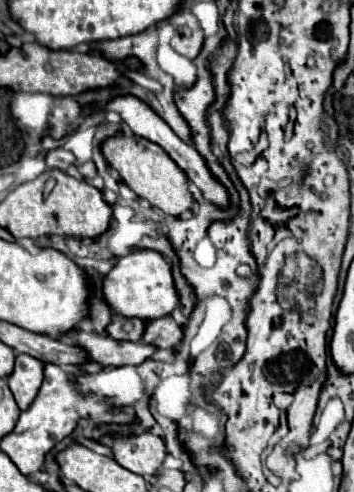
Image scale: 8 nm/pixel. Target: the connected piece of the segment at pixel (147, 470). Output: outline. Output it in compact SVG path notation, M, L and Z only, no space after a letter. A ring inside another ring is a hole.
M142 432L134 436L112 434L110 450L120 466L140 476L154 476L166 456L162 438L150 432Z

